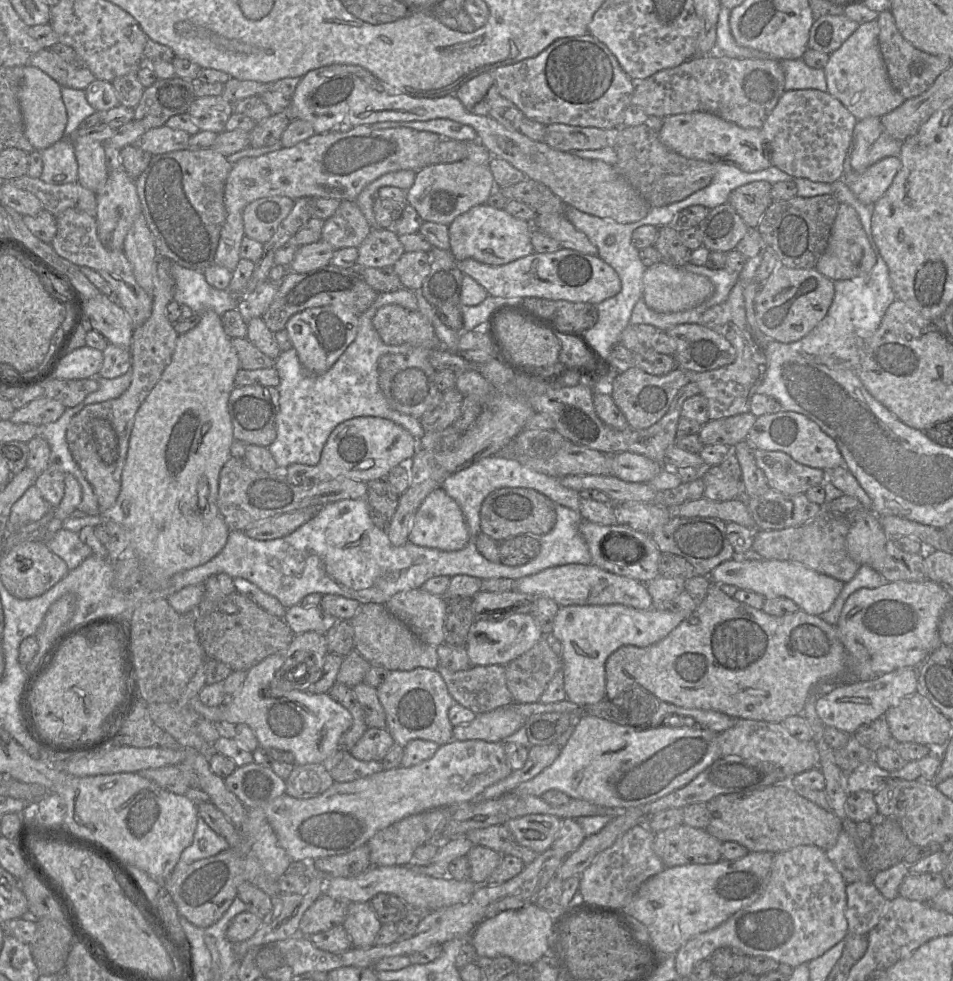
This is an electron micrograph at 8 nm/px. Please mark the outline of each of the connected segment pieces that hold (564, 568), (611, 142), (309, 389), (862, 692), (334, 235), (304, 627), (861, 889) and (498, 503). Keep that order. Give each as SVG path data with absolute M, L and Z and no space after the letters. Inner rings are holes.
M566 564L550 567L536 574L515 580L513 590L533 597L545 596L560 607L569 605L623 604L639 610L652 608L652 597L647 585L636 579L620 576L593 564Z
M549 124L545 129L544 142L551 148L564 152L614 148L618 133L619 128L600 129Z
M399 288L378 293L372 305L359 315L359 326L355 340L347 347L334 365L324 374L313 375L302 367L297 351L293 348L281 351L275 360L280 383L279 410L277 413L277 436L268 446L277 466L284 470L292 464L314 466L321 457L322 449L332 430L340 423L360 416L387 418L406 429L416 440L425 434L420 421L410 415L392 409L380 386L378 361L384 354L403 354L412 350L409 344L385 344L373 326L372 319L378 308L397 304L412 311L419 311L432 324L443 348L457 353L460 333L445 325L438 317L434 305L424 297L420 289Z
M903 667L892 672L886 673L878 678L864 682L848 682L838 685L829 693L823 695L816 701L816 712L825 726L834 727L849 735L853 735L858 728L866 723L872 722L885 715L886 711L898 705L905 697L917 691L917 670L916 668Z
M341 201L335 214L324 222L322 240L335 250L359 248L372 230L355 201Z
M293 605L287 608L283 620L297 635L309 631L326 634L341 619L325 613L320 606L303 607Z
M872 882L847 884L846 896L848 932L854 935L867 935L878 924L890 902Z
M503 487L492 491L480 509L481 532L497 542L518 535L540 537L550 532L556 523L555 503L533 488Z

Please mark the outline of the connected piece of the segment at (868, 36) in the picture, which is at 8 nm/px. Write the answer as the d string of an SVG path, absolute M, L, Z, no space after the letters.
M876 20L862 23L857 30L829 55L824 67L828 93L840 101L859 121L881 117L900 106L906 99L892 86L879 48Z

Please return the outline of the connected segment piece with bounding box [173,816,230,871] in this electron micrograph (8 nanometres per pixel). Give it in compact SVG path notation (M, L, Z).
M198 816L193 842L183 850L173 871L185 871L189 864L214 856L229 848L228 842L218 835L202 817Z

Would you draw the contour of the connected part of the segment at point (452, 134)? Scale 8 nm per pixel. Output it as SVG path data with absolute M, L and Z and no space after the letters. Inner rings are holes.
M433 119L428 121L386 121L370 125L373 129L411 128L439 135L443 139L464 142L478 141L476 131L468 125L463 125L449 119Z

